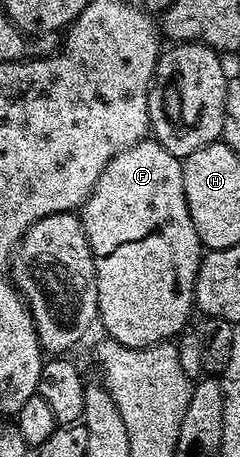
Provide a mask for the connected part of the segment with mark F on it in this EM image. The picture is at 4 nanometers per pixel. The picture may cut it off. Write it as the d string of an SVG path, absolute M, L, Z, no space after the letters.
M152 138L143 139L138 144L120 152L115 158L111 158L111 162L107 162L103 174L99 174L99 182L95 182L93 193L85 199L84 204L79 209L81 225L87 234L87 242L93 251L93 265L97 275L97 315L99 324L105 327L104 335L108 339L119 342L123 346L146 348L152 344L163 344L172 341L186 331L187 325L185 323L188 322L189 315L195 312L193 295L195 294L195 282L201 265L203 245L199 234L195 230L195 222L191 222L191 214L187 210L187 198L183 190L183 170L181 166L182 161L178 157L172 156L162 144L158 144Z

